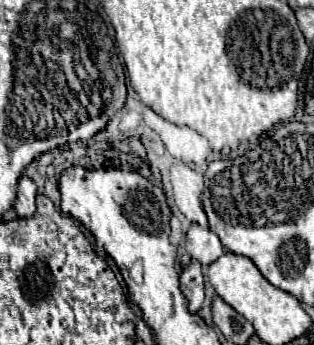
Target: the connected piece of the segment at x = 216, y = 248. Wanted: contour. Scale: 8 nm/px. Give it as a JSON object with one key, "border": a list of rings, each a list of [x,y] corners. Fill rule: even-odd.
{"border":[[[192,224],[190,230],[188,230],[186,250],[204,268],[210,266],[212,262],[216,262],[226,252],[222,242],[220,242],[220,238],[214,232],[210,232],[208,228],[202,228],[198,224]]]}

